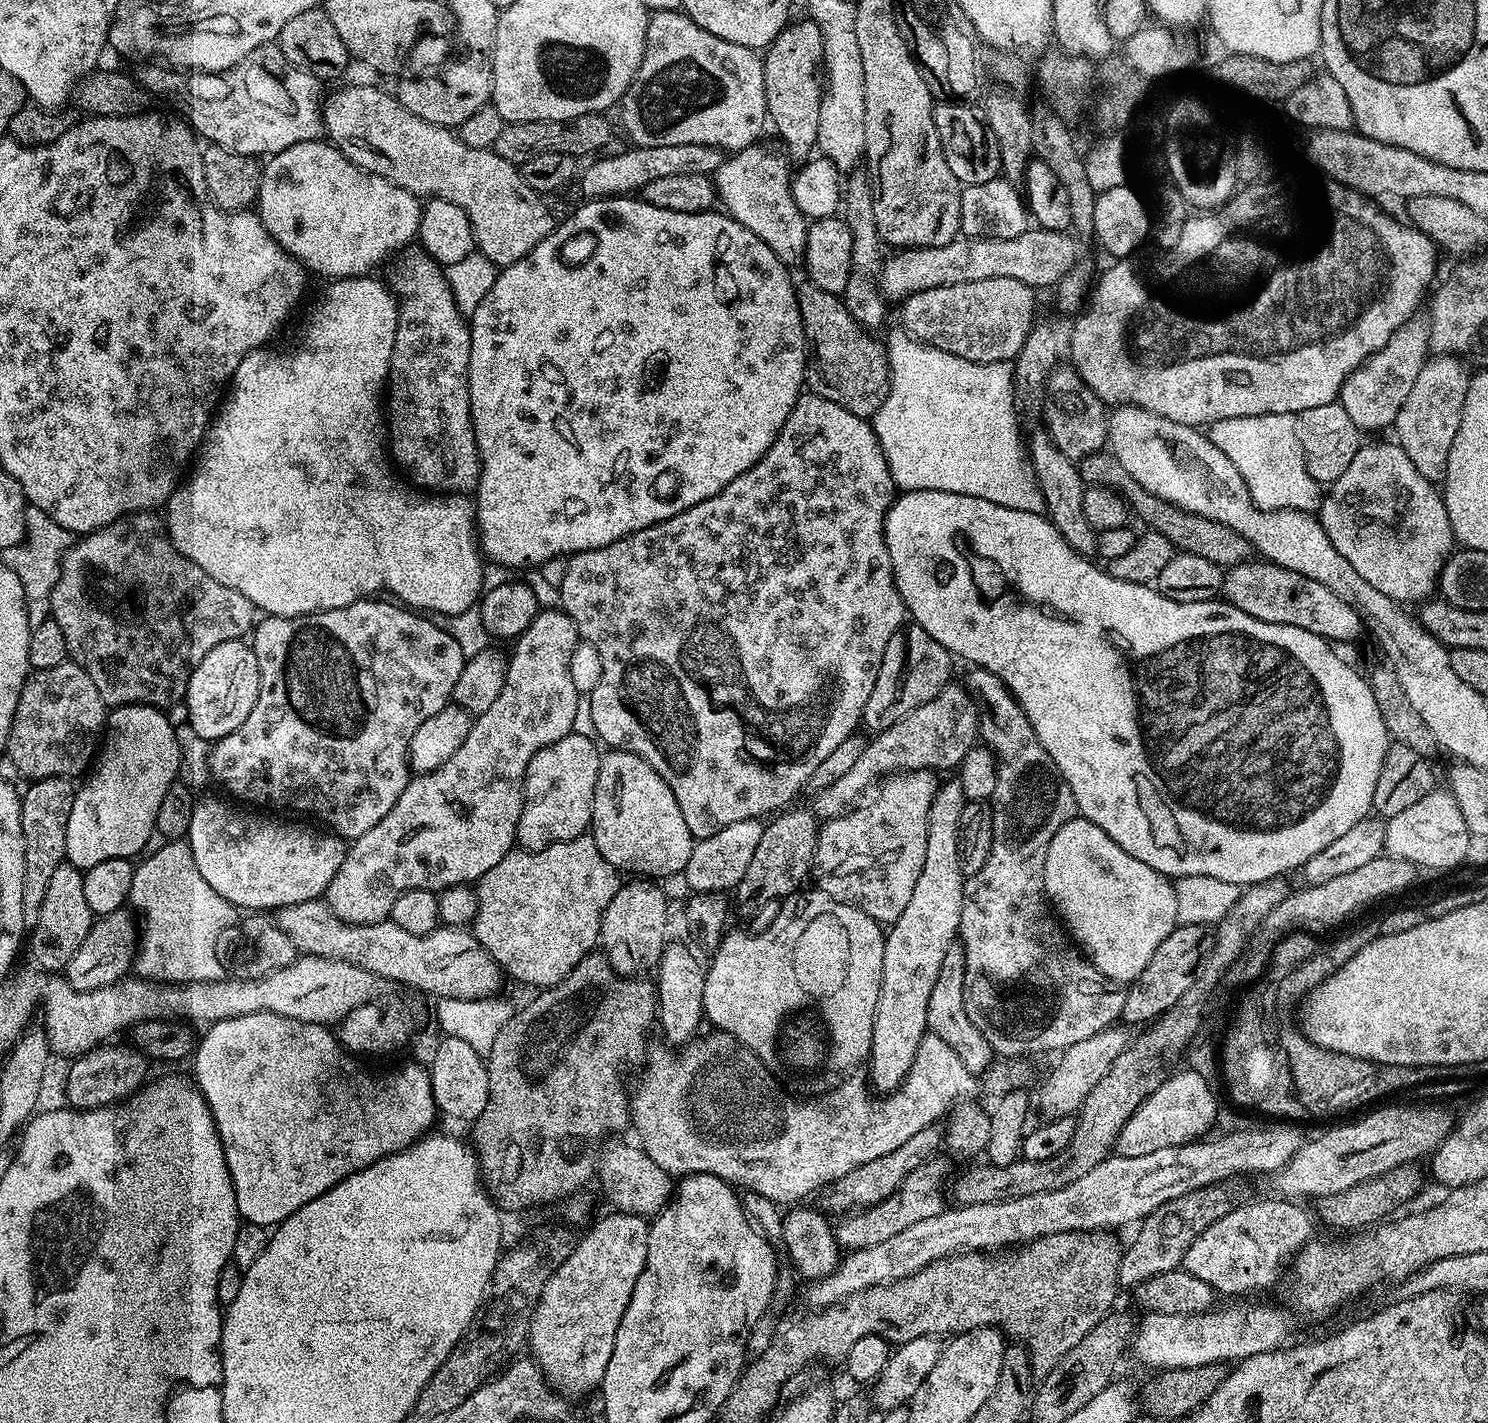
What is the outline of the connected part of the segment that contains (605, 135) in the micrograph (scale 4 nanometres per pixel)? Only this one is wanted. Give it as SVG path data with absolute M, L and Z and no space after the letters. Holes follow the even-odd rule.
M599 112L582 114L578 118L569 120L539 120L538 122L522 122L521 124L505 123L502 134L498 134L498 140L494 145L494 151L506 162L517 166L530 162L538 154L547 152L561 152L567 156L583 158L591 157L599 153L608 139L612 136L612 124L608 121L607 115ZM597 151L597 152L596 152ZM591 152L596 152L592 153Z

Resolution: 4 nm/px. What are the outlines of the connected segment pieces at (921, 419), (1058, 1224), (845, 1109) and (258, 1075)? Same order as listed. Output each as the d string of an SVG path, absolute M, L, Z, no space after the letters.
M896 326L896 329L889 334L888 340L886 339L886 351L888 354L888 397L886 402L882 402L882 406L877 410L875 416L871 417L870 423L872 429L876 431L876 437L878 442L882 446L882 454L886 458L888 463L888 469L892 475L893 485L901 493L906 492L917 492L918 490L942 490L943 492L949 492L950 494L966 494L967 496L973 496L974 498L986 498L986 502L994 502L998 506L1006 506L1007 508L1013 508L1014 510L1026 510L1027 512L1038 512L1043 513L1045 511L1046 505L1044 499L1042 498L1042 490L1040 489L1040 483L1036 480L1036 471L1033 470L1030 463L1029 457L1026 455L1025 445L1022 443L1022 438L1020 442L1020 424L1016 421L1016 404L1018 408L1018 397L1016 395L1016 374L1013 365L1007 360L1002 362L990 362L989 364L975 364L970 362L966 358L958 358L954 354L950 354L946 350L938 350L934 346L929 344L923 344L920 340L915 340L909 332L904 331L903 327Z
M1277 1124L1270 1128L1254 1128L1252 1130L1236 1130L1216 1140L1192 1141L1187 1144L1161 1148L1135 1158L1122 1157L1117 1154L1108 1156L1093 1170L1082 1178L1064 1186L1061 1190L1050 1190L1045 1193L1026 1194L1023 1198L1003 1200L1000 1203L979 1203L975 1206L952 1206L945 1208L942 1214L936 1214L916 1225L909 1226L899 1234L886 1238L877 1246L858 1248L849 1251L830 1275L811 1281L807 1287L806 1300L819 1310L838 1304L854 1293L876 1285L893 1284L902 1278L913 1276L934 1261L945 1260L953 1255L965 1252L989 1251L1008 1244L1021 1245L1025 1242L1039 1240L1042 1236L1053 1236L1054 1233L1116 1230L1118 1226L1135 1225L1143 1221L1152 1212L1164 1207L1168 1201L1181 1197L1182 1194L1196 1191L1212 1185L1223 1183L1224 1179L1246 1172L1268 1172L1275 1174L1288 1164L1290 1158L1302 1147L1304 1138L1295 1132L1293 1125Z
M712 1030L709 1033L709 1036L700 1034L689 1040L677 1051L680 1052L677 1056L672 1053L675 1051L664 1046L653 1047L647 1053L646 1063L642 1068L644 1073L641 1074L636 1088L634 1084L630 1092L630 1124L633 1129L636 1127L636 1132L640 1135L639 1147L643 1148L644 1153L658 1166L662 1166L662 1170L673 1178L717 1176L737 1189L765 1195L766 1198L772 1199L779 1206L796 1206L807 1201L804 1199L814 1195L819 1188L821 1190L827 1189L846 1174L850 1174L850 1170L858 1170L858 1166L866 1166L866 1162L871 1162L874 1158L882 1158L882 1154L890 1154L890 1150L898 1150L898 1146L902 1146L902 1142L909 1140L912 1135L918 1134L918 1130L933 1127L937 1122L940 1122L936 1120L942 1119L941 1121L943 1121L957 1104L975 1097L972 1095L976 1092L977 1077L970 1070L966 1070L966 1066L962 1066L962 1058L958 1058L958 1054L954 1054L954 1050L950 1050L950 1046L946 1046L946 1042L942 1042L942 1038L931 1034L926 1034L922 1038L922 1042L914 1054L914 1062L910 1066L906 1078L895 1092L887 1093L883 1098L876 1098L880 1100L872 1100L873 1093L865 1081L864 1085L860 1080L848 1080L845 1084L838 1085L833 1092L826 1093L817 1104L807 1104L804 1100L795 1100L794 1097L787 1096L780 1089L779 1082L772 1077L775 1076L773 1069L762 1063L749 1048L742 1047L729 1032Z
M259 1012L258 1014L242 1014L238 1018L217 1020L208 1030L209 1032L204 1037L199 1037L195 1045L194 1059L191 1061L193 1074L191 1075L194 1077L196 1087L200 1090L200 1095L208 1103L208 1109L216 1123L218 1138L226 1154L226 1166L234 1182L234 1198L238 1202L241 1221L265 1226L282 1223L286 1218L290 1218L290 1214L294 1214L294 1210L306 1206L306 1202L314 1202L314 1198L326 1194L326 1190L338 1186L338 1182L350 1178L350 1174L390 1154L400 1152L403 1148L411 1148L421 1136L431 1129L428 1127L435 1122L436 1116L438 1117L438 1109L431 1090L429 1069L423 1063L422 1065L404 1064L401 1068L390 1069L389 1072L367 1072L366 1069L360 1068L358 1062L360 1060L340 1043L337 1033L331 1027L298 1022L294 1018L286 1018L282 1014L273 1012Z

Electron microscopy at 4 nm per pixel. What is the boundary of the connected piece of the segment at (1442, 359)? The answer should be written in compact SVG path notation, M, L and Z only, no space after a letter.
M1433 355L1428 358L1396 416L1395 443L1406 450L1406 458L1414 462L1418 474L1431 482L1443 481L1450 446L1454 446L1454 434L1458 434L1458 426L1462 422L1470 379L1470 372L1464 367L1465 361L1454 356Z

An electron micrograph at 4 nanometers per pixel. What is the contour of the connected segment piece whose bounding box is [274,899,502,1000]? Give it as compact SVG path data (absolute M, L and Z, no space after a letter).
M323 899L298 902L294 906L277 908L274 912L276 925L294 942L297 953L322 958L334 958L342 962L350 962L370 974L374 974L381 981L393 980L396 984L405 984L408 988L417 988L431 998L449 1000L481 1000L484 996L497 995L501 990L500 967L490 958L490 954L476 941L471 931L463 927L437 926L430 934L419 936L402 930L392 919L383 920L377 924L348 924L334 914L334 910Z

